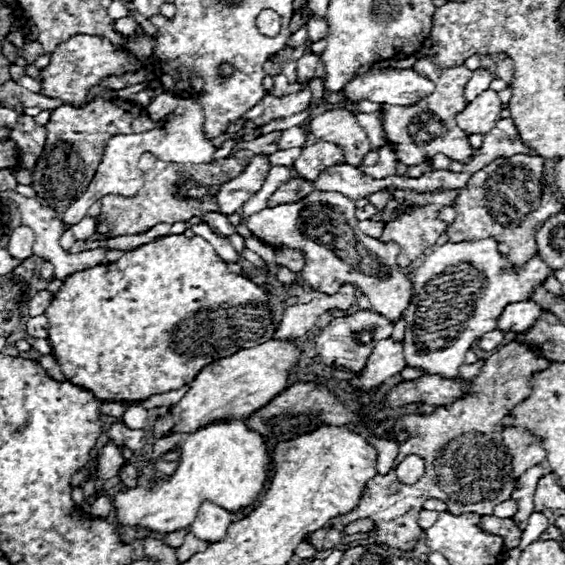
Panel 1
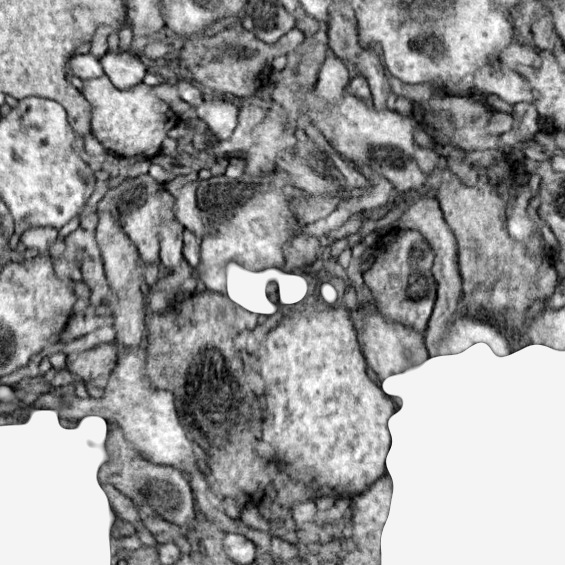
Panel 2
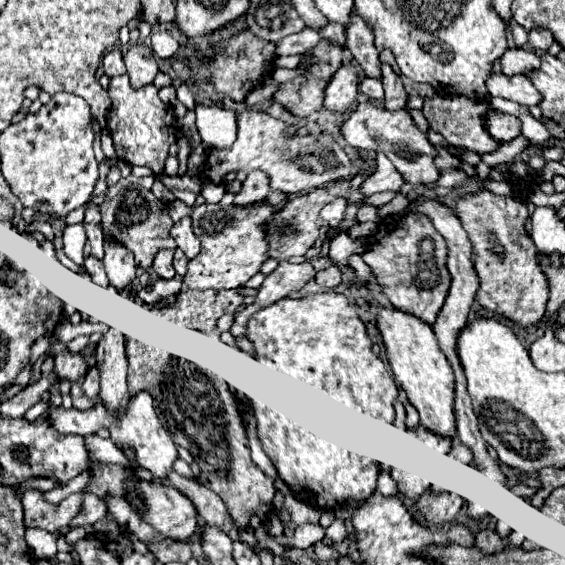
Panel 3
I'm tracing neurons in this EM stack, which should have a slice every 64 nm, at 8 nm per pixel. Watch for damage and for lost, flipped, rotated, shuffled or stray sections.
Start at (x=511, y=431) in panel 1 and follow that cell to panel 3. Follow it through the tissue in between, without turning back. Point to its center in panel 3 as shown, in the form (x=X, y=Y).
(x=520, y=90)

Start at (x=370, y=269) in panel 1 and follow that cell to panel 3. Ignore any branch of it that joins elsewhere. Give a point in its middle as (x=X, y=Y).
(x=232, y=257)

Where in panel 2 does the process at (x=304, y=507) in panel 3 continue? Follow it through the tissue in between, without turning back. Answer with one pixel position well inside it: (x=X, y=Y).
(x=286, y=493)

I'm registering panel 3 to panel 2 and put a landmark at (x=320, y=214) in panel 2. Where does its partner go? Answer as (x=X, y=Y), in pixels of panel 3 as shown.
(x=313, y=208)

